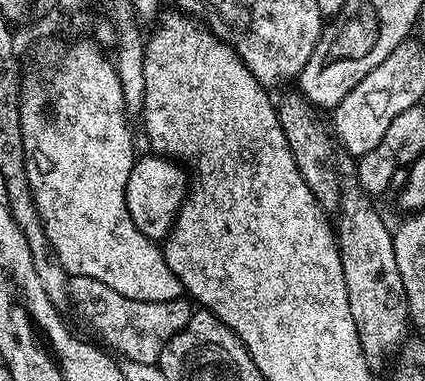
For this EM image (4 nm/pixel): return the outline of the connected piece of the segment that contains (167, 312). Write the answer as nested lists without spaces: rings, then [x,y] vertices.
[[[81,275],[71,276],[68,294],[74,311],[76,307],[77,313],[88,322],[89,329],[97,335],[95,338],[109,352],[130,361],[142,361],[143,363],[159,364],[160,354],[166,345],[166,341],[170,341],[170,337],[174,337],[174,333],[178,333],[184,328],[186,321],[190,321],[194,310],[193,304],[184,297],[171,299],[165,303],[159,303],[158,301],[134,301],[130,297],[122,297],[122,293],[118,293],[115,289],[110,289],[110,285],[102,285],[102,281],[94,281],[94,277],[82,277]]]

